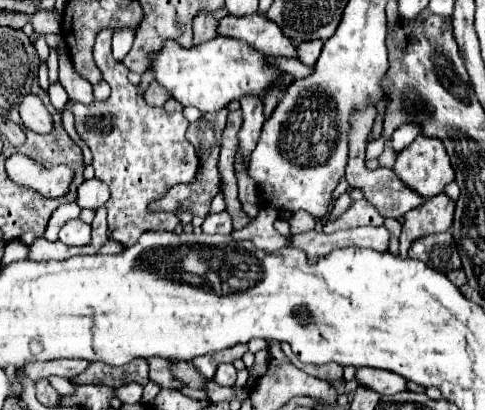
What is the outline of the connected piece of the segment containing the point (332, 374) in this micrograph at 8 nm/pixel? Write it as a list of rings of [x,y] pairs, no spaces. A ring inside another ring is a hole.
[[[285,346],[283,348],[285,350],[285,354],[289,356],[289,360],[297,366],[297,368],[301,368],[303,372],[307,372],[307,374],[311,374],[311,376],[315,376],[315,378],[321,378],[321,380],[327,380],[327,382],[333,382],[333,380],[343,380],[343,368],[339,366],[339,364],[323,364],[323,366],[315,366],[315,364],[303,364],[303,362],[299,362],[297,358],[295,358],[295,354],[291,356],[291,348],[289,346]]]

